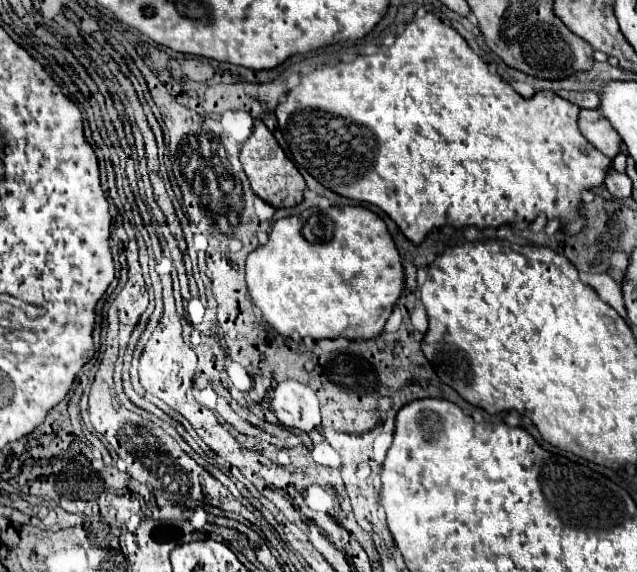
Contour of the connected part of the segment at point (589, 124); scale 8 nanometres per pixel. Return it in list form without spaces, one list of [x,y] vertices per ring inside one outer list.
[[[583,109],[579,115],[581,133],[605,155],[615,157],[619,153],[621,139],[615,127],[599,113],[591,109]]]

